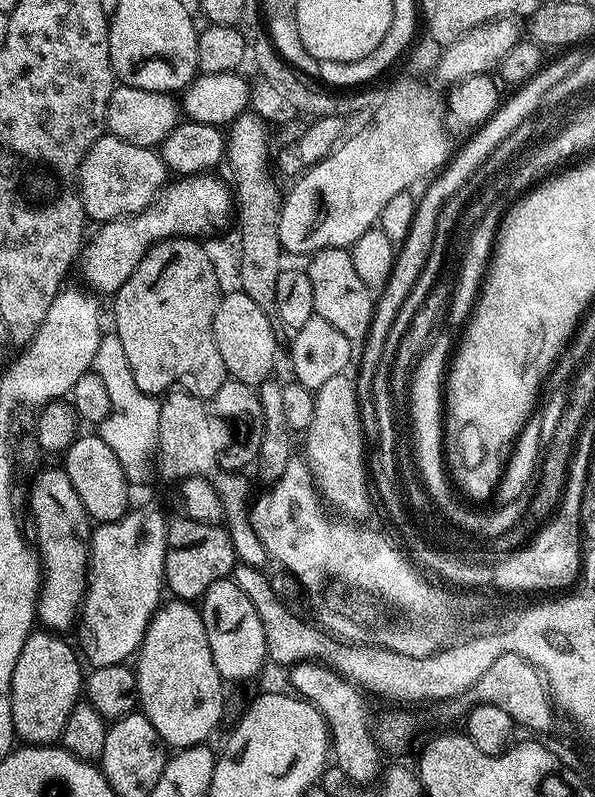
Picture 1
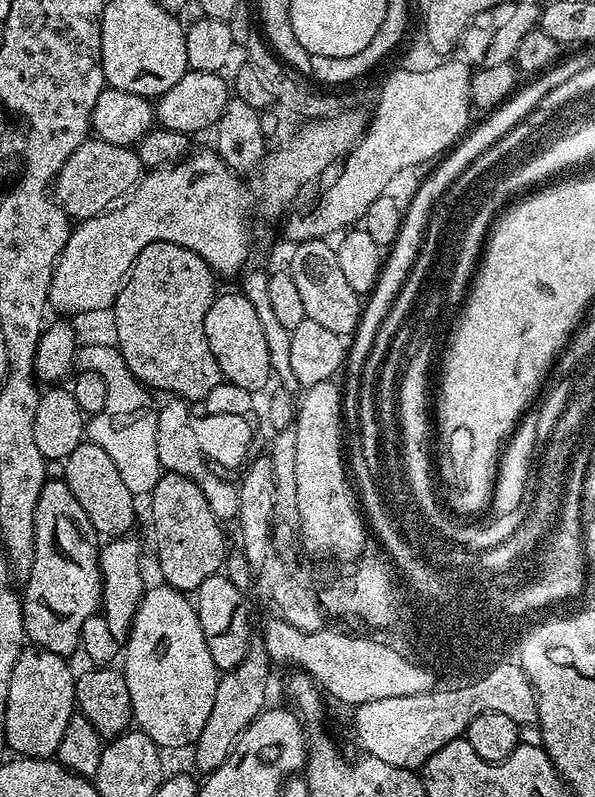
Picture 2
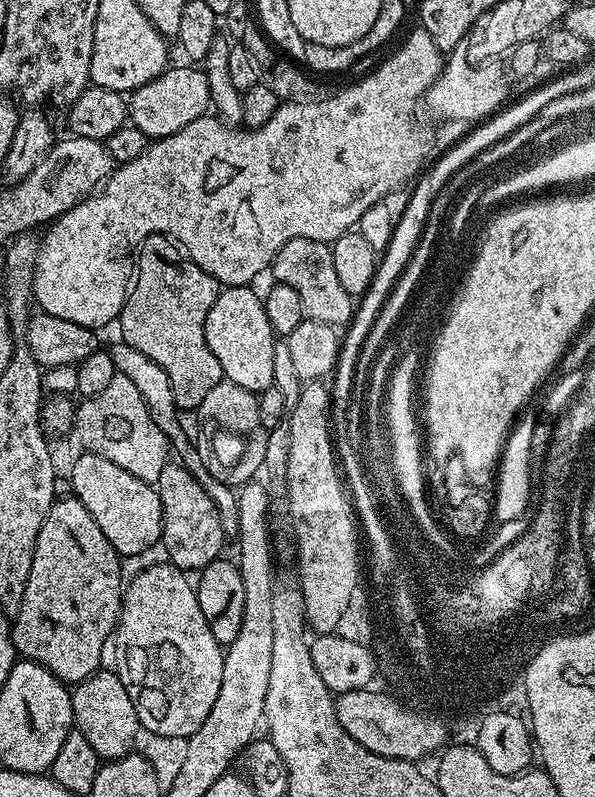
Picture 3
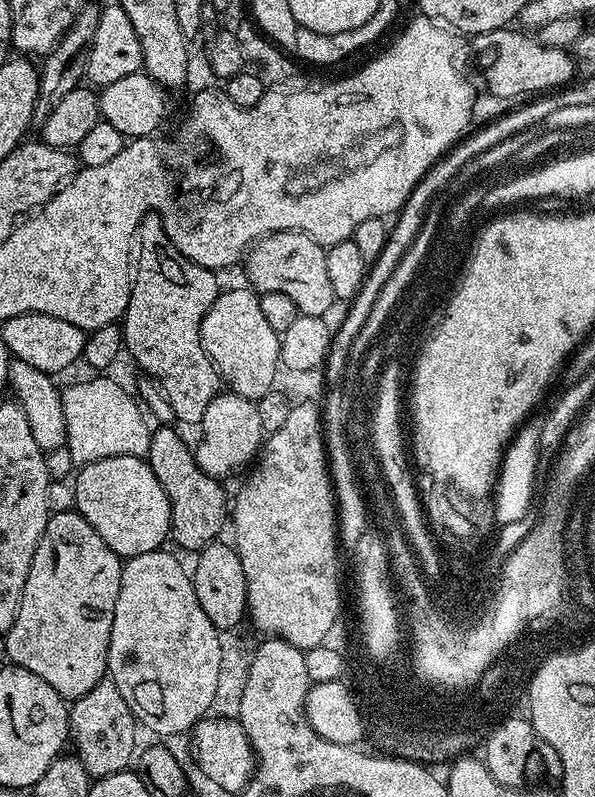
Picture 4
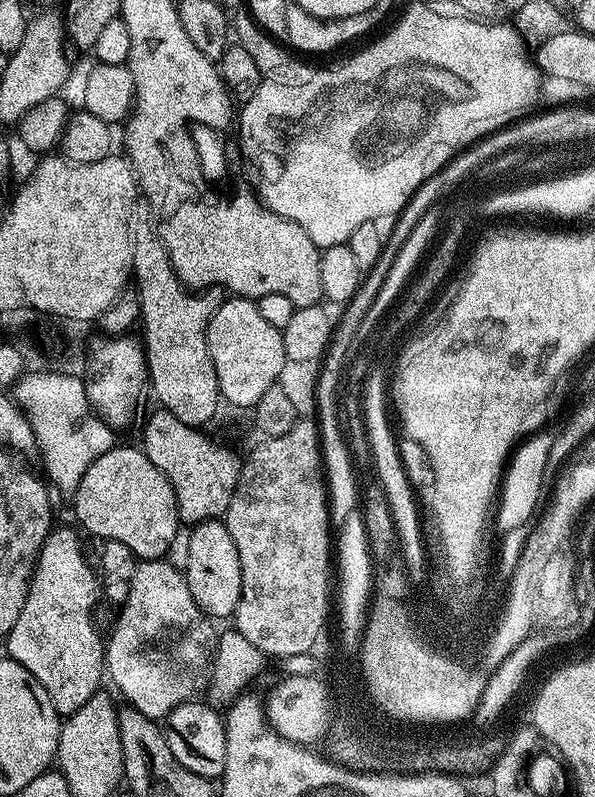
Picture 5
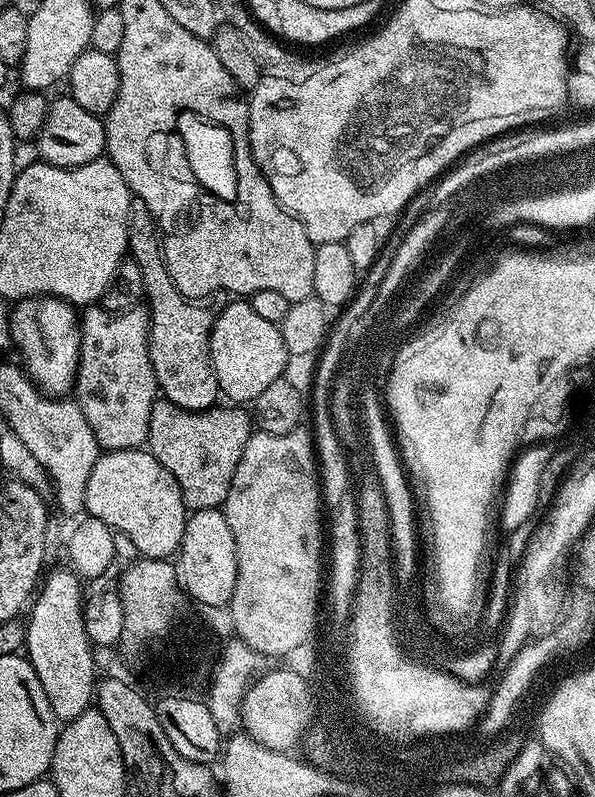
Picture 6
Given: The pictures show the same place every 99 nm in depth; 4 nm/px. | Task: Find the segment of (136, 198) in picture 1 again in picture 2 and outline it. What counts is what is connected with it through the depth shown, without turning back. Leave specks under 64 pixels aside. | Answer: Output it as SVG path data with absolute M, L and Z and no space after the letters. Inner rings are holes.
M89 138L70 154L54 181L54 195L73 221L89 220L123 201L140 183L142 165L135 147L123 148L99 138Z

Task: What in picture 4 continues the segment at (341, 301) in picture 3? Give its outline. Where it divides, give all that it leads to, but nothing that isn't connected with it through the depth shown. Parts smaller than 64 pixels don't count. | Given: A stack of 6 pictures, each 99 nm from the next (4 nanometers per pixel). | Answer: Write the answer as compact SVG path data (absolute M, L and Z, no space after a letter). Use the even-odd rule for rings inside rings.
M273 232L252 245L246 256L248 280L257 293L277 292L294 298L297 313L301 316L329 315L336 300L326 275L326 248L305 232Z

